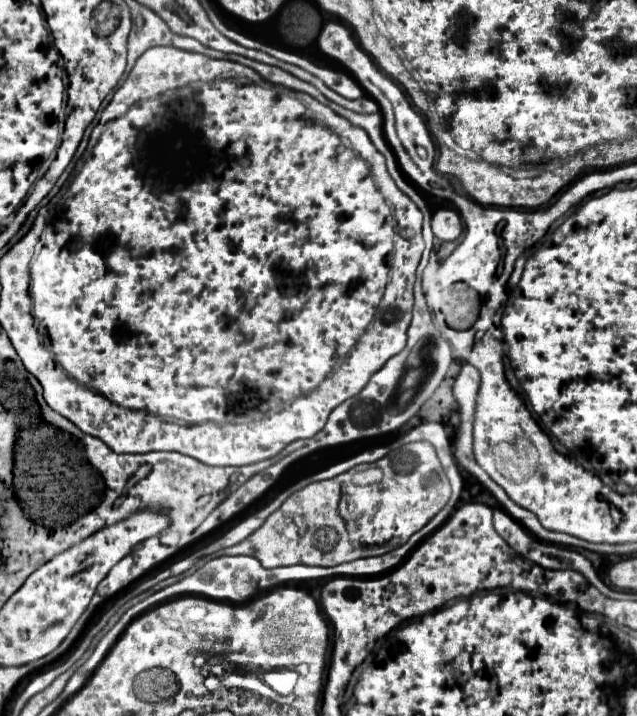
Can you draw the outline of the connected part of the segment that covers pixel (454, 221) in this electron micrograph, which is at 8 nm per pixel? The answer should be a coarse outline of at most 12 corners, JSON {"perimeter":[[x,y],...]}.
{"perimeter":[[454,209],[432,215],[432,231],[440,241],[462,233],[462,219]]}

